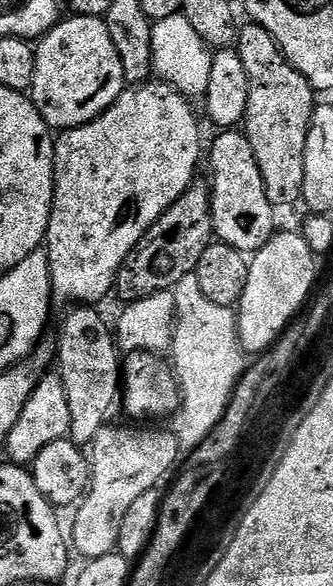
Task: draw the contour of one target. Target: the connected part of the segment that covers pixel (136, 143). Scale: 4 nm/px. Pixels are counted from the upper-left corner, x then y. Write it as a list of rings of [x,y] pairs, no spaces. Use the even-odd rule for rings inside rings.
[[[147,80],[141,84],[131,85],[122,91],[110,106],[99,118],[84,124],[80,128],[61,131],[57,135],[54,144],[54,207],[52,216],[48,220],[48,232],[44,249],[50,261],[50,293],[53,301],[62,305],[62,308],[71,304],[98,304],[102,302],[114,290],[114,281],[118,278],[118,270],[126,263],[126,258],[138,247],[138,241],[146,235],[160,220],[160,216],[171,206],[180,200],[183,192],[195,181],[198,170],[198,157],[203,157],[204,142],[202,146],[202,134],[198,131],[198,118],[194,115],[191,99],[178,90],[173,90],[169,84],[161,80]]]

